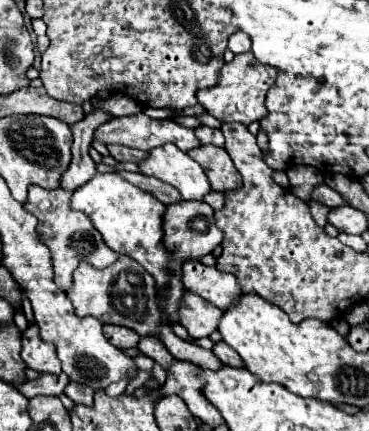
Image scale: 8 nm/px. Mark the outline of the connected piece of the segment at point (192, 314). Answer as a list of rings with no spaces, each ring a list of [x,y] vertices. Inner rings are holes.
[[[190,291],[184,293],[184,301],[180,307],[180,323],[186,327],[186,331],[194,339],[210,337],[210,333],[214,333],[218,329],[220,315],[222,315],[222,311],[218,307],[214,307],[212,303],[200,299],[198,295],[194,295]]]

